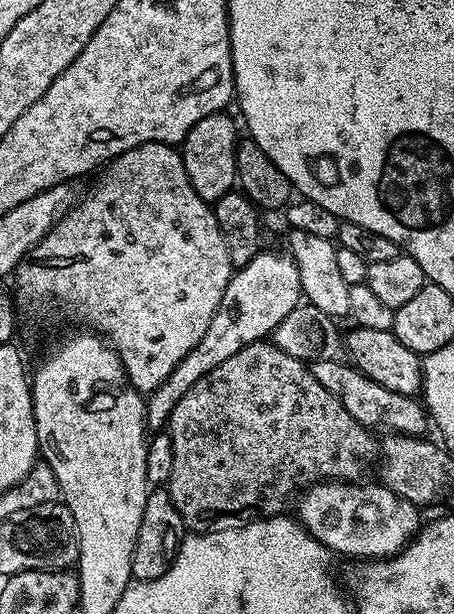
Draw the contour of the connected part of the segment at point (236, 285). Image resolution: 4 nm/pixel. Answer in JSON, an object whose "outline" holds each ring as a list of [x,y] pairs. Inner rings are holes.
{"outline":[[[261,250],[253,262],[232,275],[229,286],[225,286],[225,294],[221,294],[217,314],[213,314],[213,322],[209,322],[209,330],[205,330],[205,338],[201,338],[201,342],[197,342],[197,346],[193,346],[193,350],[181,358],[173,374],[169,374],[169,378],[165,378],[165,382],[161,382],[161,386],[146,397],[148,429],[162,429],[171,416],[173,406],[181,402],[181,398],[206,372],[221,366],[225,358],[233,358],[237,350],[272,335],[281,320],[300,305],[303,287],[297,266],[290,255],[280,252]]]}

